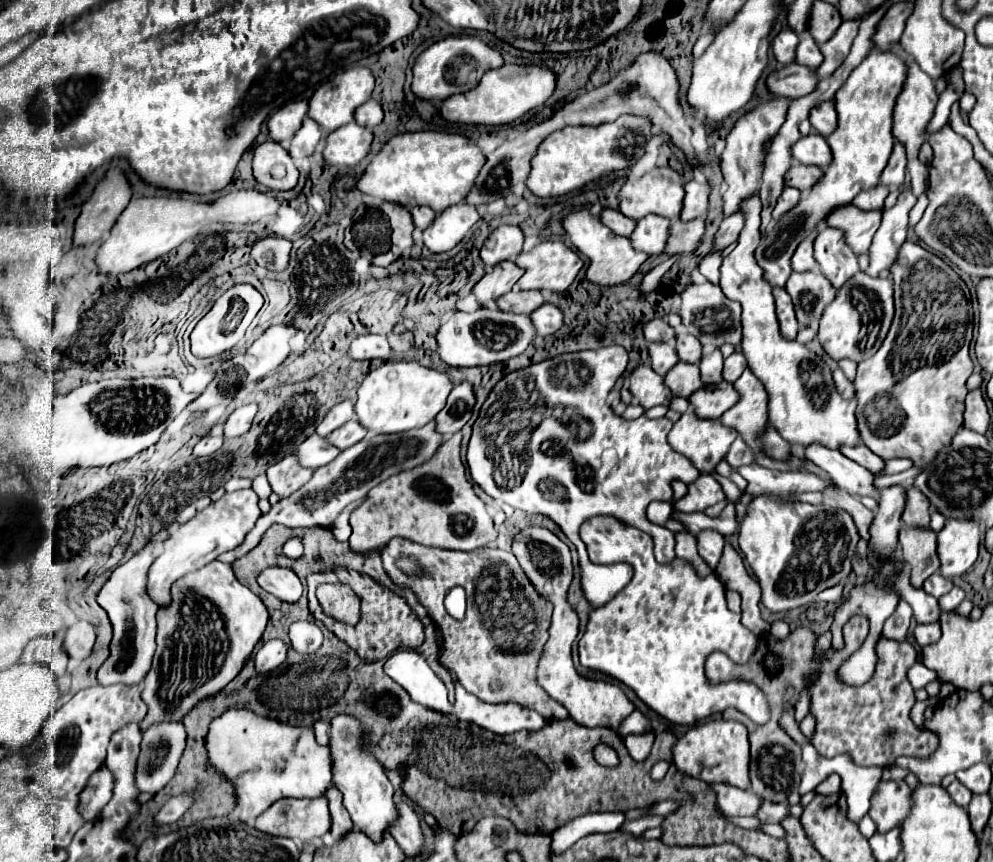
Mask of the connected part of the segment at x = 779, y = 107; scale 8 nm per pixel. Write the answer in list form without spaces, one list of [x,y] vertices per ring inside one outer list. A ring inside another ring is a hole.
[[[759,104],[757,108],[753,108],[751,112],[743,114],[733,130],[727,136],[727,146],[721,154],[721,170],[723,170],[723,178],[729,184],[727,192],[723,194],[723,213],[726,217],[735,214],[739,210],[739,202],[747,196],[757,194],[757,186],[761,180],[761,170],[763,170],[763,160],[765,160],[765,152],[763,152],[763,144],[769,138],[775,138],[777,130],[781,128],[781,124],[785,122],[787,116],[787,108],[789,104]]]

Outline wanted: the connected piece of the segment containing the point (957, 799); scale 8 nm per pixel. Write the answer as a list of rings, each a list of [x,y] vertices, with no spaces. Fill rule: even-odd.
[[[957,780],[949,784],[947,792],[951,794],[953,802],[955,802],[955,804],[959,804],[961,808],[967,808],[967,806],[969,806],[969,802],[971,802],[971,796],[973,796],[973,794],[971,794],[971,792],[961,784],[961,782],[957,782]]]

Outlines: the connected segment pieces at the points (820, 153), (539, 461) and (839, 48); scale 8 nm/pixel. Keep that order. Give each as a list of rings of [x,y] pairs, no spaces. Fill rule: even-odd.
[[[809,134],[809,136],[799,138],[791,146],[791,150],[793,150],[793,158],[807,166],[825,168],[831,162],[831,150],[829,150],[825,138],[819,134]]]
[[[607,346],[607,348],[599,348],[599,350],[585,350],[585,352],[575,352],[575,354],[563,354],[557,356],[553,360],[545,360],[541,364],[533,364],[525,370],[521,370],[521,376],[531,374],[531,378],[535,378],[535,388],[539,394],[543,394],[545,400],[545,416],[543,422],[539,424],[539,428],[533,430],[531,434],[531,442],[529,442],[529,466],[521,478],[519,484],[497,484],[493,478],[493,462],[487,460],[483,456],[483,460],[479,462],[471,462],[475,466],[471,466],[471,478],[495,500],[501,500],[513,508],[519,508],[527,514],[543,514],[547,518],[551,518],[561,530],[563,534],[575,544],[577,552],[579,552],[579,566],[581,566],[581,590],[585,600],[593,606],[599,608],[603,604],[607,604],[633,576],[633,570],[629,564],[609,564],[609,566],[597,566],[593,562],[589,562],[587,558],[587,548],[579,538],[579,526],[599,514],[607,514],[607,516],[615,516],[621,522],[627,522],[631,526],[641,528],[643,532],[647,532],[653,542],[655,542],[655,560],[659,564],[669,564],[671,560],[675,560],[675,532],[657,526],[653,522],[649,522],[645,510],[649,506],[651,500],[671,500],[673,498],[673,482],[681,480],[685,484],[695,482],[701,472],[693,466],[693,462],[689,458],[685,458],[683,454],[675,452],[669,444],[667,444],[667,434],[673,426],[671,420],[667,418],[659,418],[659,420],[649,420],[645,416],[637,418],[637,420],[623,420],[619,418],[610,405],[607,403],[607,397],[618,378],[623,374],[629,364],[629,356],[627,351],[621,346]],[[567,384],[577,384],[577,388],[565,388]]]
[[[845,20],[839,26],[839,30],[835,32],[835,36],[819,46],[819,50],[823,54],[823,64],[813,70],[819,80],[829,78],[843,64],[843,60],[847,58],[847,54],[851,50],[851,44],[857,36],[857,30],[859,30],[859,20],[857,22],[847,22]]]

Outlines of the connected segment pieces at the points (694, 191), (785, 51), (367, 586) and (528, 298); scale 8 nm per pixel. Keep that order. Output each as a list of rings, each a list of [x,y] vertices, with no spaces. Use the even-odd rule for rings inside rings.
[[[689,180],[685,184],[685,202],[683,202],[681,220],[695,220],[703,216],[709,208],[709,194],[711,194],[709,182]]]
[[[783,26],[781,32],[773,38],[771,52],[777,58],[777,62],[785,66],[785,64],[793,62],[793,54],[795,54],[797,44],[799,44],[799,36],[789,26]]]
[[[333,566],[329,570],[309,574],[307,576],[307,588],[309,588],[309,610],[311,610],[311,614],[319,622],[323,622],[329,632],[333,632],[347,646],[351,646],[359,654],[359,658],[365,660],[365,662],[367,660],[383,660],[391,652],[401,650],[403,646],[416,648],[424,641],[423,625],[415,612],[409,608],[409,604],[405,602],[405,598],[399,596],[399,594],[395,594],[393,590],[381,586],[371,576],[365,576],[365,574],[357,572],[357,570],[349,570],[347,566]],[[323,582],[335,582],[335,584],[341,582],[341,584],[347,584],[361,598],[361,622],[357,626],[335,624],[335,620],[323,612],[323,608],[319,606],[319,602],[315,598],[315,590]]]
[[[537,290],[529,292],[507,292],[501,298],[497,298],[497,308],[503,312],[513,312],[513,314],[531,314],[543,304],[543,296]]]

